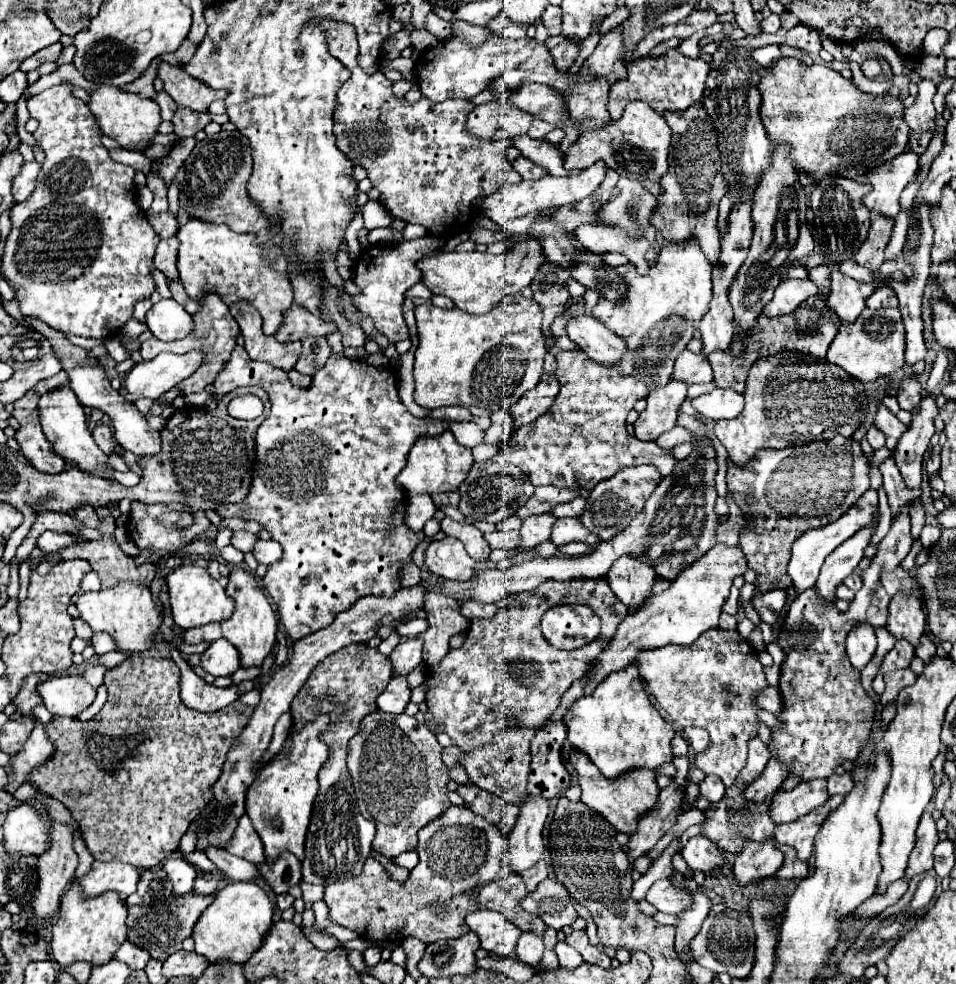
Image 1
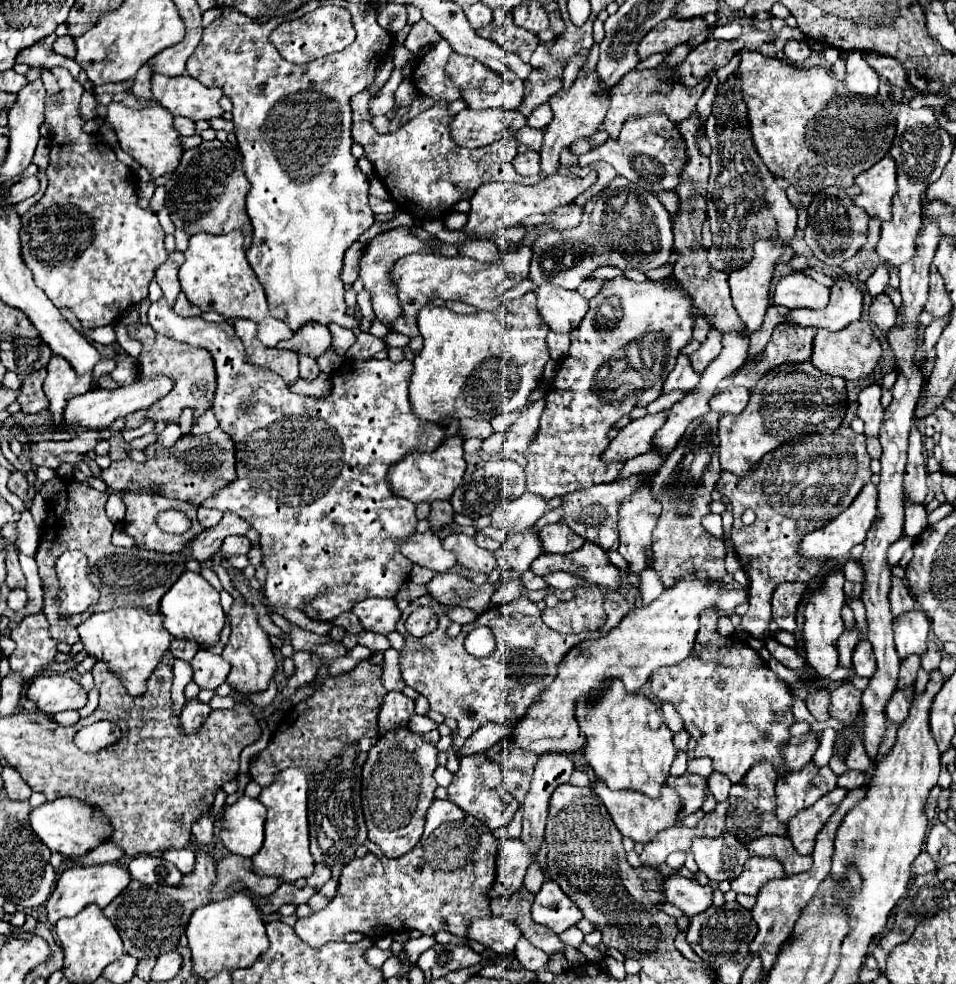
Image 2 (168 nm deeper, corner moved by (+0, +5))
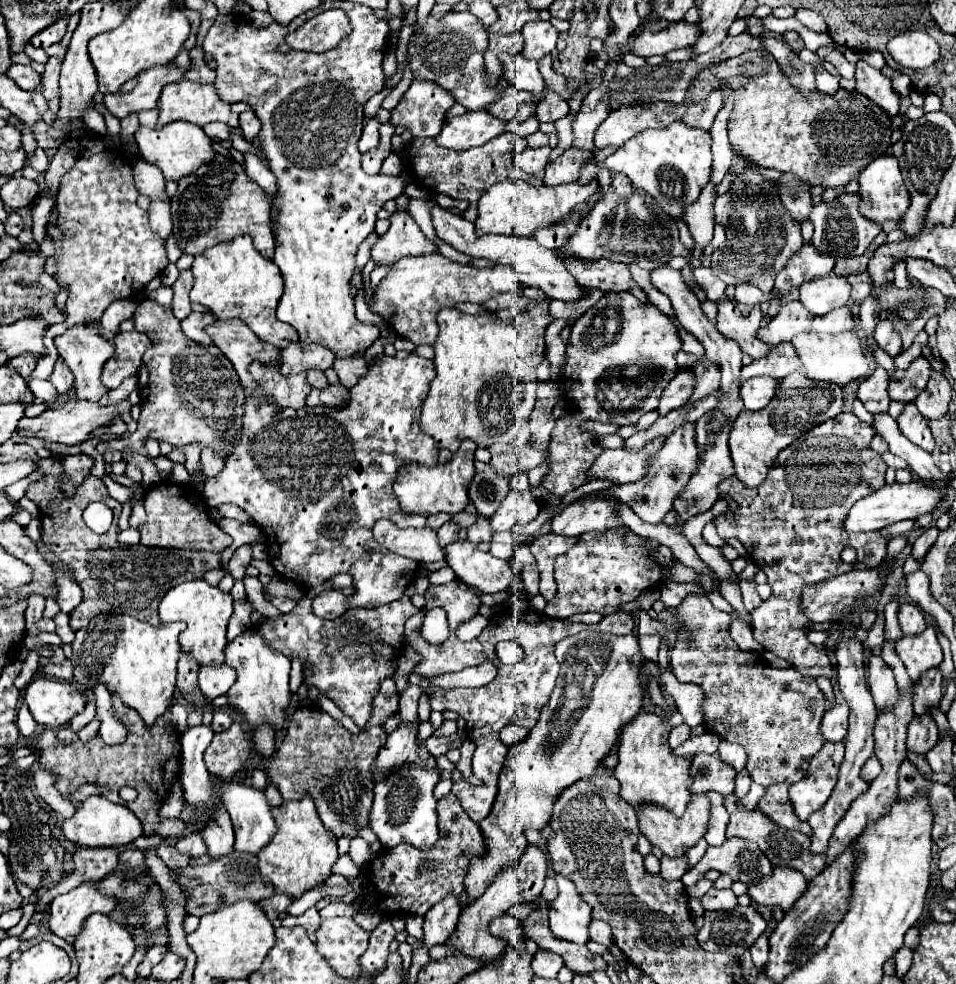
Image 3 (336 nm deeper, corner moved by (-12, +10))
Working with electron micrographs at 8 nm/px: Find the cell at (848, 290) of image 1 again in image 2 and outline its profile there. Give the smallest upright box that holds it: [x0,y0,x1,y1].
[787,279,863,331]

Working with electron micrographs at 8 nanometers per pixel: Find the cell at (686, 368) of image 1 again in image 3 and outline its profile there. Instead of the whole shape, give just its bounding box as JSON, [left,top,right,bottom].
[659,372,693,416]

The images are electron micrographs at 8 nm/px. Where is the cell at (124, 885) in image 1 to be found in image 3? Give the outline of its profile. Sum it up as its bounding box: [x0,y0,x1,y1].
[49,882,117,944]

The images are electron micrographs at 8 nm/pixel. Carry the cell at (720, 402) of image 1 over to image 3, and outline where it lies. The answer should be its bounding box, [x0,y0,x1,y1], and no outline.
[741,376,779,410]

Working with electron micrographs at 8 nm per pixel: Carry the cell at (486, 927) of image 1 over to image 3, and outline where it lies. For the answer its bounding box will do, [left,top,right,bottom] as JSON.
[489,914,525,948]

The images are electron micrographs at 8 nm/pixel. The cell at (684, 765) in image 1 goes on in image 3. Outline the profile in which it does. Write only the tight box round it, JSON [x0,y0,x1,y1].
[661,670,705,728]

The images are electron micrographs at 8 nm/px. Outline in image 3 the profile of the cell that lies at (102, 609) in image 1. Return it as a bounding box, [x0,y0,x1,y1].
[73,616,185,728]

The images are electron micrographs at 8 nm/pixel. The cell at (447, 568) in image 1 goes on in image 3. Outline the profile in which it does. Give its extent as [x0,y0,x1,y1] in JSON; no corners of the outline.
[373,520,445,562]

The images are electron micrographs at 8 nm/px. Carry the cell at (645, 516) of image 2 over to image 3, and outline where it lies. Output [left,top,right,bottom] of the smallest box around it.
[595,424,697,524]

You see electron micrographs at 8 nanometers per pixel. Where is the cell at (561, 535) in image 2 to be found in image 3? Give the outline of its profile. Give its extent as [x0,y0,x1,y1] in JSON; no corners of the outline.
[531,534,577,602]

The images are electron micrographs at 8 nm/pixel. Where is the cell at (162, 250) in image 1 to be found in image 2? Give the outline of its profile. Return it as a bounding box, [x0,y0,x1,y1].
[155,251,183,305]

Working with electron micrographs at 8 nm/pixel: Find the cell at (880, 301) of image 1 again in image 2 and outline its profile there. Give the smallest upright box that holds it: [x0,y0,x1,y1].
[869,293,897,335]

